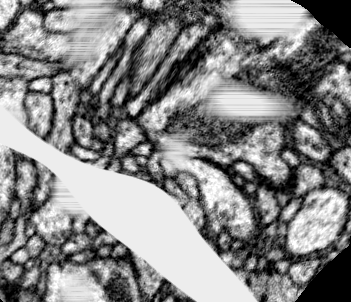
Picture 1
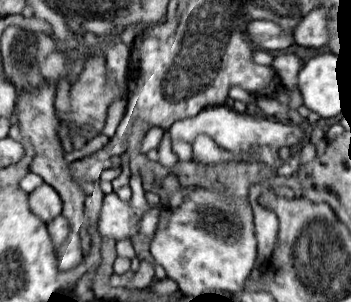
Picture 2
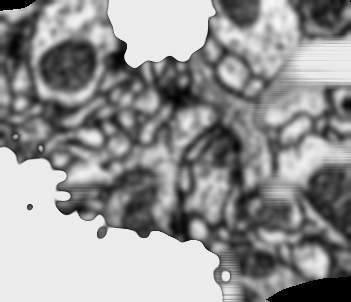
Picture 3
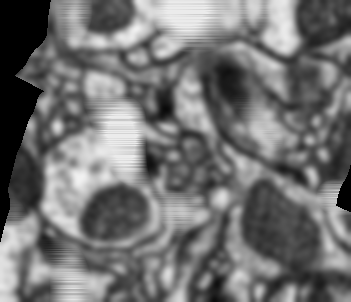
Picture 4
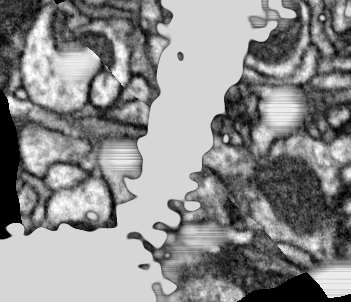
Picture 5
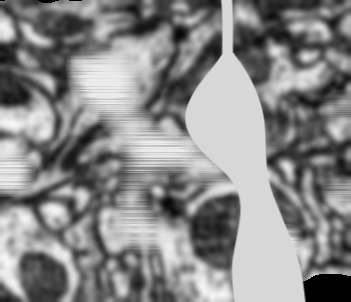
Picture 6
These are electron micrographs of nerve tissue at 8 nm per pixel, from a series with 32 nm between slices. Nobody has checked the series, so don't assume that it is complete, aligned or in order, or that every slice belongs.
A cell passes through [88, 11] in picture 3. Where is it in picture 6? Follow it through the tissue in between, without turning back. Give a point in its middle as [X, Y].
[205, 257]

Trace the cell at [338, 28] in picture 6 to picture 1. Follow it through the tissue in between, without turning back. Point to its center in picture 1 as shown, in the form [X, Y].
[350, 165]

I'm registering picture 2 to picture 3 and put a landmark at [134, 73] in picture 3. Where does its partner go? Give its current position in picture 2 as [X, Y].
[149, 190]

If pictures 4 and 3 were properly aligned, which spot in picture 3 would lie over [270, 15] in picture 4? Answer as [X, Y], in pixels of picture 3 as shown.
[302, 145]

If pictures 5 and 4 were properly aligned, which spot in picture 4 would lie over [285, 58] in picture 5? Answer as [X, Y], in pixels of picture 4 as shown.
[145, 227]

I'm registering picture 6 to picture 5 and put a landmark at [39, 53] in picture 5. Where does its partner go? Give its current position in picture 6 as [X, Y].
[4, 263]

